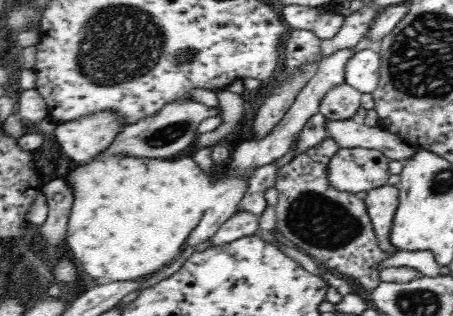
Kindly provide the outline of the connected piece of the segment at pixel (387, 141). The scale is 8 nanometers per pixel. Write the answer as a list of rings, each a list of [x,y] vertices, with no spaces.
[[[355,120],[329,121],[329,138],[336,140],[342,148],[363,148],[381,152],[389,161],[411,161],[419,152],[405,139],[381,126],[369,127]]]

